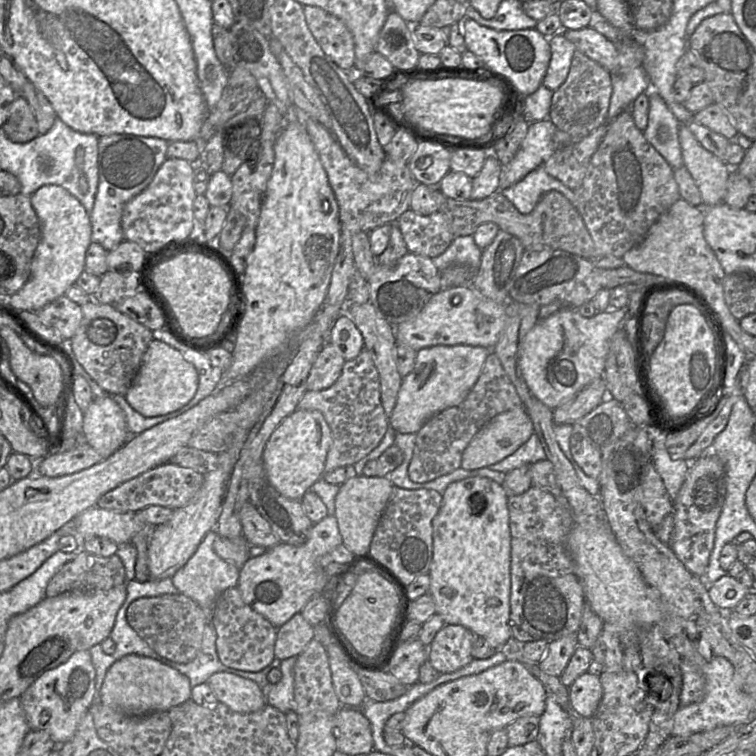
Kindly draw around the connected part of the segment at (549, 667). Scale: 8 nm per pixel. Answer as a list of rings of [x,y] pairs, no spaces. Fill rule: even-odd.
[[[576,635],[551,641],[545,656],[538,664],[539,668],[548,675],[560,677],[578,645]]]

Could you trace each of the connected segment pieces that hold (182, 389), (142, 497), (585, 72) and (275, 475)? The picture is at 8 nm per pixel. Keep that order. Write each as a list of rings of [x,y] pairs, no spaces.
[[[153,339],[125,398],[134,410],[145,417],[161,416],[179,410],[190,402],[197,392],[198,383],[196,368],[184,359],[180,351]]]
[[[167,462],[108,491],[99,498],[96,506],[120,512],[137,512],[150,505],[160,505],[175,510],[188,504],[200,490],[203,482],[204,474],[192,468]]]
[[[576,49],[566,80],[553,91],[548,119],[558,130],[569,135],[573,142],[579,141],[600,125],[611,121],[609,107],[612,92],[612,74]]]
[[[296,409],[277,426],[266,444],[263,463],[268,481],[283,496],[301,501],[306,491],[322,478],[331,445],[331,429],[322,413]]]

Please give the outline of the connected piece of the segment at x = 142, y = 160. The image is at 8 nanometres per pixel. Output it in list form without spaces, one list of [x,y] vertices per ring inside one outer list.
[[[112,134],[99,137],[98,187],[93,209],[89,214],[92,242],[100,244],[109,252],[124,240],[121,227],[123,208],[152,181],[157,170],[167,158],[168,143],[164,139],[132,134]]]

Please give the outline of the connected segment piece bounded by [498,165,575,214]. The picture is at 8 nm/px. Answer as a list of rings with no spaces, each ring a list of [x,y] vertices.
[[[542,165],[514,185],[498,191],[501,191],[520,213],[529,214],[534,210],[541,196],[553,190],[563,194],[575,206],[574,191],[549,175]]]

